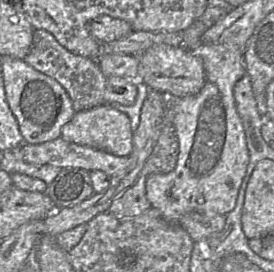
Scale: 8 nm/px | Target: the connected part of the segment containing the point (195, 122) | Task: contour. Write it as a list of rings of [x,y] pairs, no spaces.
[[[197,19],[182,31],[182,46],[179,47],[184,47],[200,57],[206,73],[206,82],[195,95],[171,98],[173,126],[179,144],[176,165],[170,172],[149,176],[145,186],[151,208],[159,210],[165,219],[174,223],[179,223],[180,219],[189,212],[198,211],[210,215],[228,214],[236,204],[239,188],[249,163],[246,136],[234,98],[234,87],[246,74],[244,51],[231,45],[203,44],[201,36],[210,26]]]

